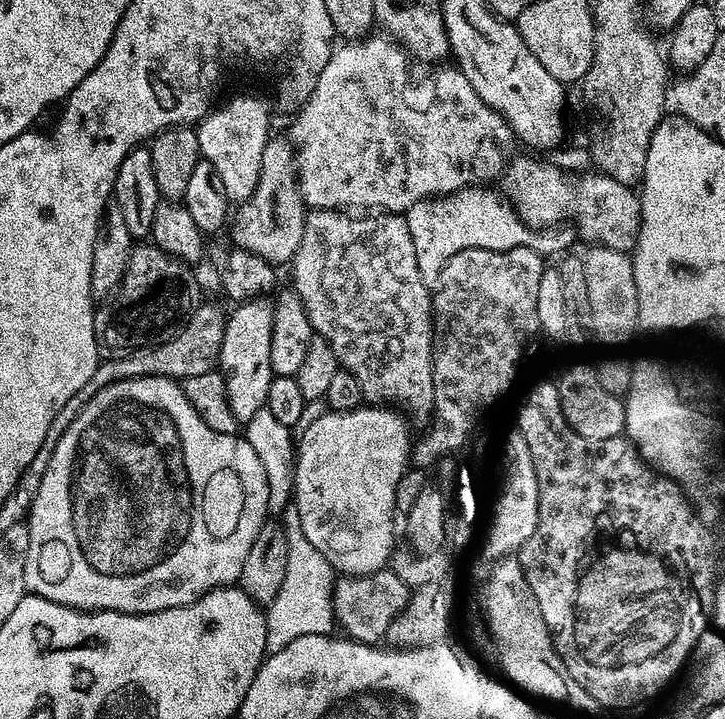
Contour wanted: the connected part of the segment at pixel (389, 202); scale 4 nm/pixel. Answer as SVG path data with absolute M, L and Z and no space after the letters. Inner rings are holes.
M369 34L355 42L344 42L333 51L332 57L326 62L322 74L316 80L314 90L308 99L300 105L295 113L296 121L292 124L290 143L296 149L296 178L300 181L300 193L309 209L331 208L333 210L360 210L356 208L381 208L384 214L404 214L410 206L423 200L431 200L438 196L449 196L469 186L484 186L501 175L506 168L504 151L508 143L513 143L512 127L498 115L478 94L474 94L474 86L466 82L466 74L462 74L455 66L436 66L429 76L421 80L412 80L412 72L408 69L410 57L397 41L384 34Z

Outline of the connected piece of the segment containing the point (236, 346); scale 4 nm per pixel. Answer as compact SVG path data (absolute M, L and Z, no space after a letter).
M264 298L240 302L233 308L236 309L229 311L224 321L218 371L224 379L226 398L234 418L237 422L247 422L266 407L266 390L270 390L274 375L270 358L274 308Z

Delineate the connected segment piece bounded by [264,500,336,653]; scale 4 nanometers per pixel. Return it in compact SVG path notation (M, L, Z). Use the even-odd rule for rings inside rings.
M289 501L280 513L280 523L286 534L285 581L278 590L274 602L265 609L265 646L269 653L282 650L294 642L294 638L329 635L336 622L332 612L332 586L334 576L326 558L319 554L302 531L301 518L295 501Z

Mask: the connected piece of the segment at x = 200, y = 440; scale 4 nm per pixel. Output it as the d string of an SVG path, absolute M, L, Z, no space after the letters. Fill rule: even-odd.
M143 376L133 380L119 380L103 388L89 404L84 405L83 410L78 414L78 418L74 418L74 422L64 431L62 438L58 438L58 446L54 446L54 454L50 457L49 465L42 476L41 486L34 496L32 508L29 510L26 519L28 545L26 546L26 562L24 563L24 586L33 596L41 596L50 602L61 604L67 608L78 608L81 612L129 612L135 616L141 616L151 612L181 608L187 604L192 604L215 588L232 586L239 581L242 565L246 563L246 554L250 554L250 546L254 546L254 538L258 538L258 530L269 519L269 516L266 470L262 470L262 462L258 458L258 454L254 454L254 446L250 446L248 439L240 434L218 434L214 430L210 430L210 426L206 426L206 422L202 422L202 418L198 418L198 414L190 406L190 402L184 396L183 387L168 376Z

